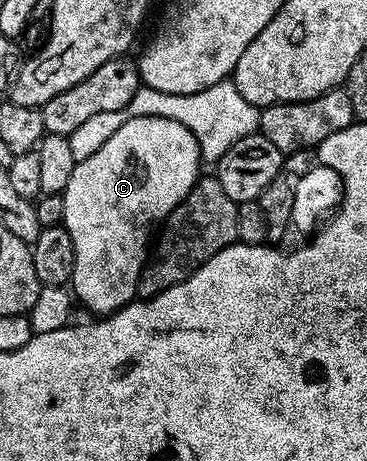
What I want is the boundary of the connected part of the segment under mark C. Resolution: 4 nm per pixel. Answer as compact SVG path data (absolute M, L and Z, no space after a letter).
M140 116L139 118L131 118L131 122L123 122L123 126L119 126L119 130L115 130L115 134L111 134L111 138L107 138L107 142L103 142L103 146L99 146L99 150L95 150L95 154L91 154L91 158L77 163L75 170L71 174L71 182L67 182L63 193L65 198L63 225L70 232L75 248L74 272L71 281L72 295L78 301L81 299L91 311L97 312L93 314L98 317L107 316L118 312L126 304L133 303L137 296L137 283L142 270L145 268L145 261L149 258L155 229L169 217L171 210L175 210L175 206L179 206L179 202L183 202L183 198L193 189L193 185L197 183L202 175L203 169L201 169L201 166L203 166L201 143L195 138L193 131L187 126L183 126L183 122L177 122L163 116Z

